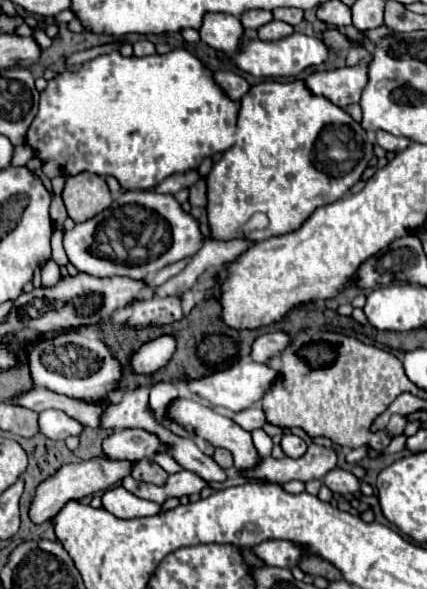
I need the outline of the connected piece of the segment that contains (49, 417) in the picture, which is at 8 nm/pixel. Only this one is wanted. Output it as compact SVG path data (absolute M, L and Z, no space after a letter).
M43 410L39 414L39 432L49 440L65 440L67 436L81 436L83 424L61 410Z

